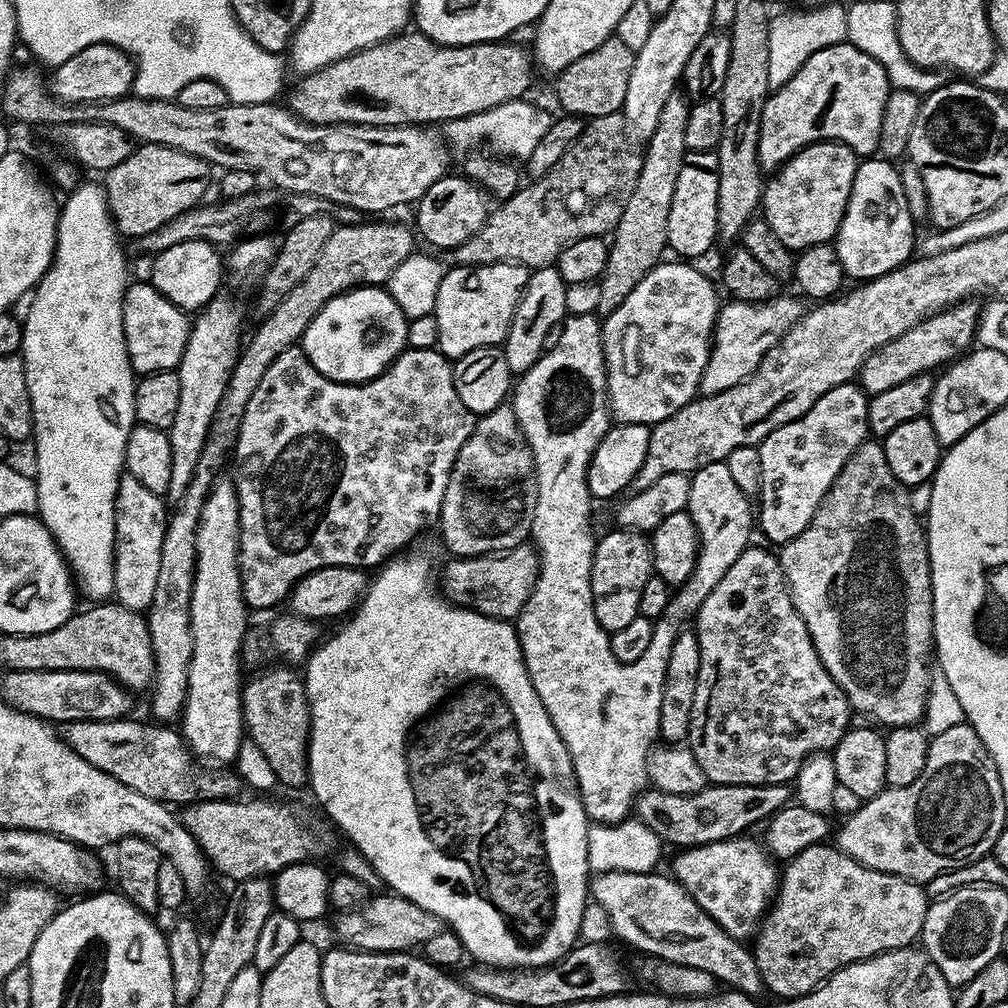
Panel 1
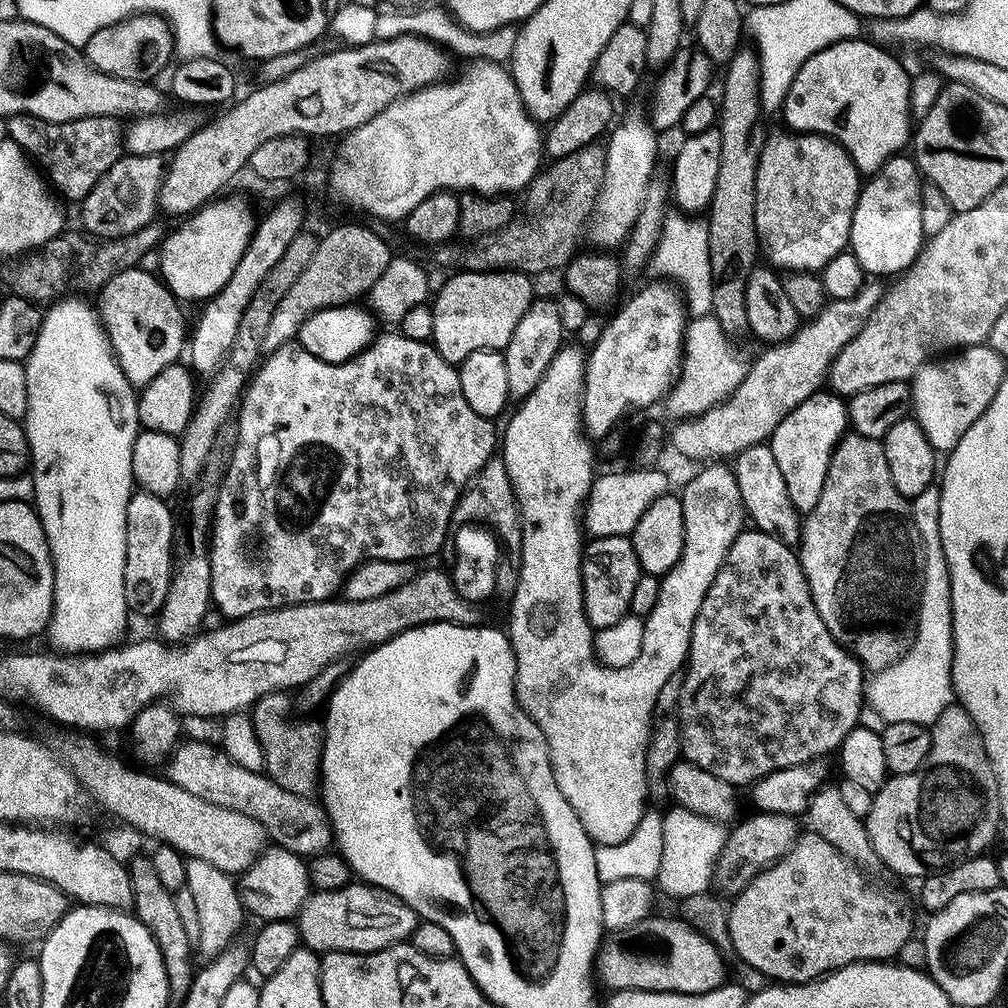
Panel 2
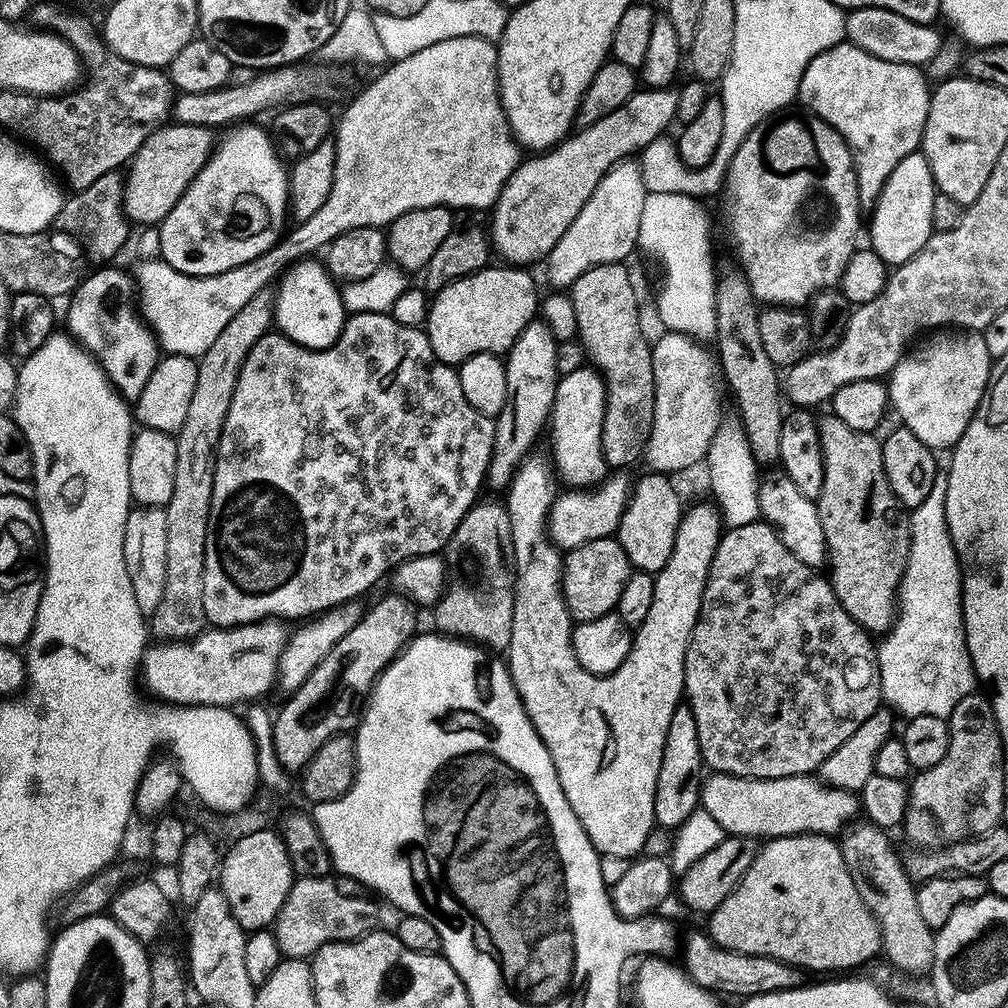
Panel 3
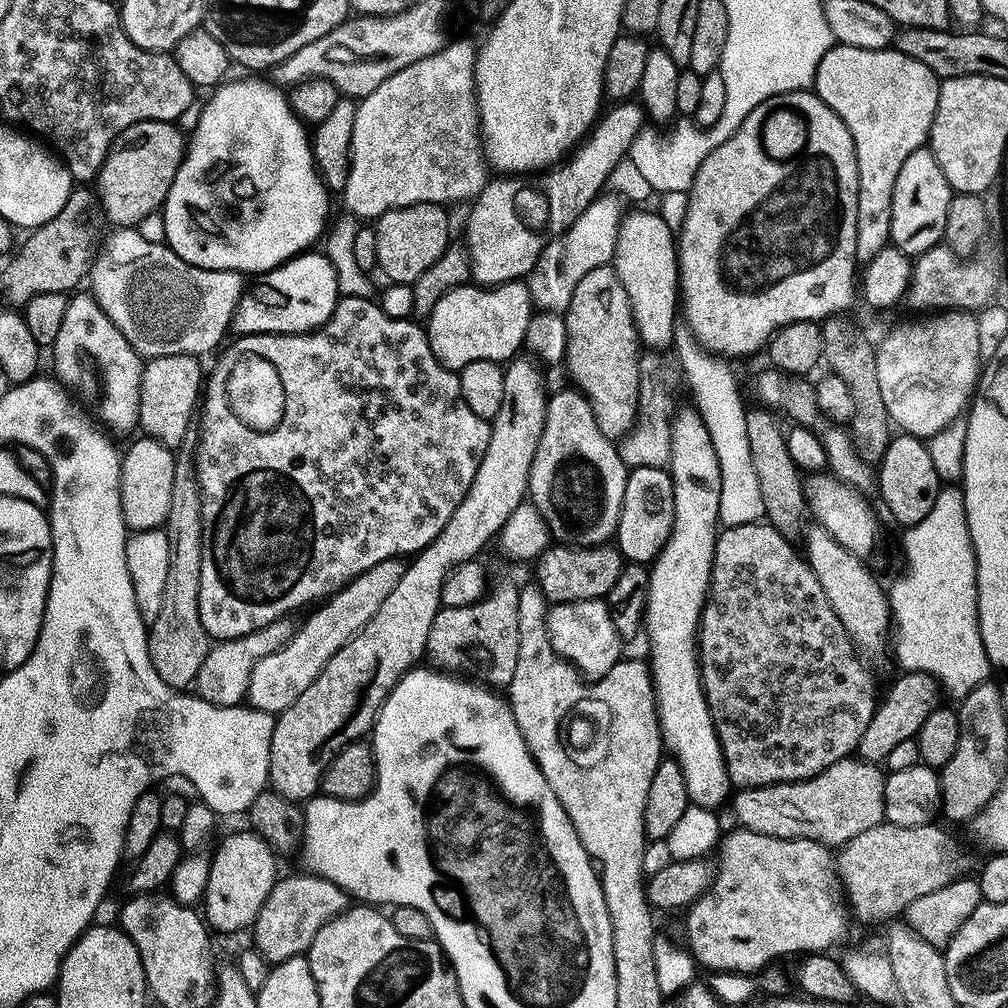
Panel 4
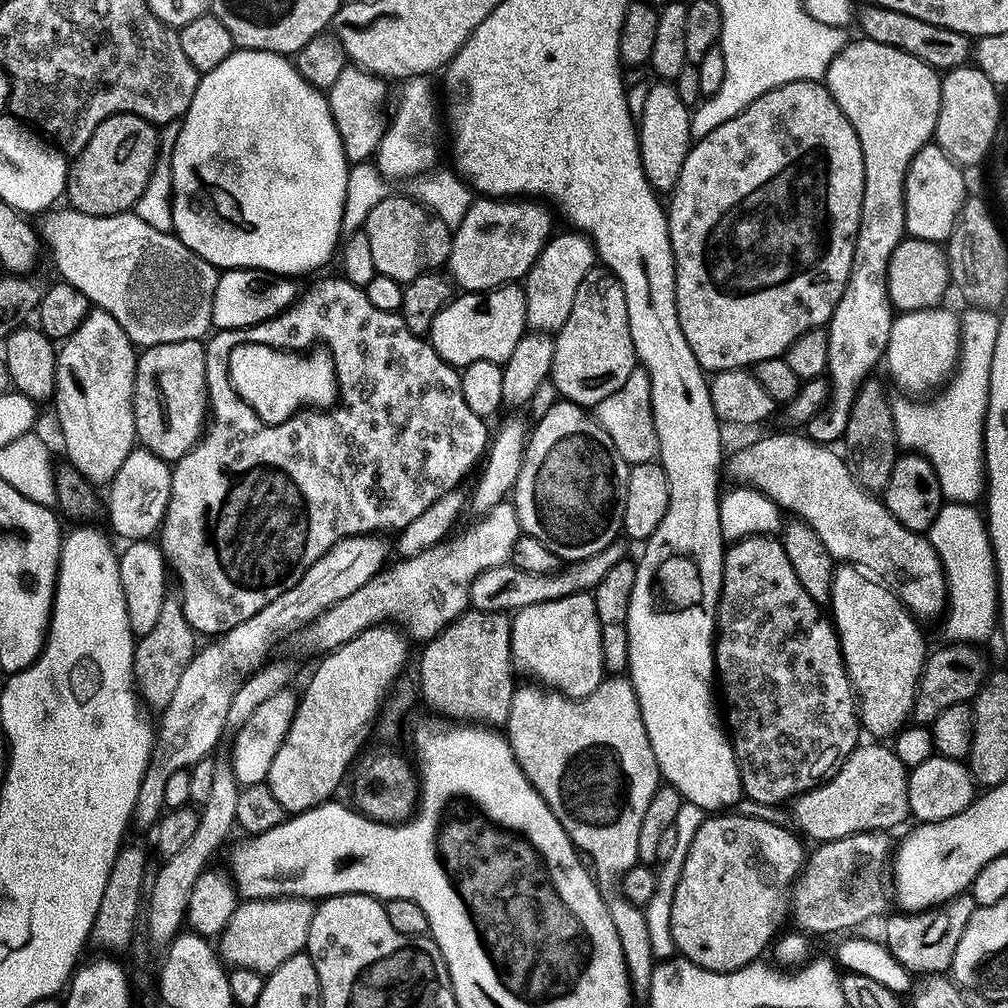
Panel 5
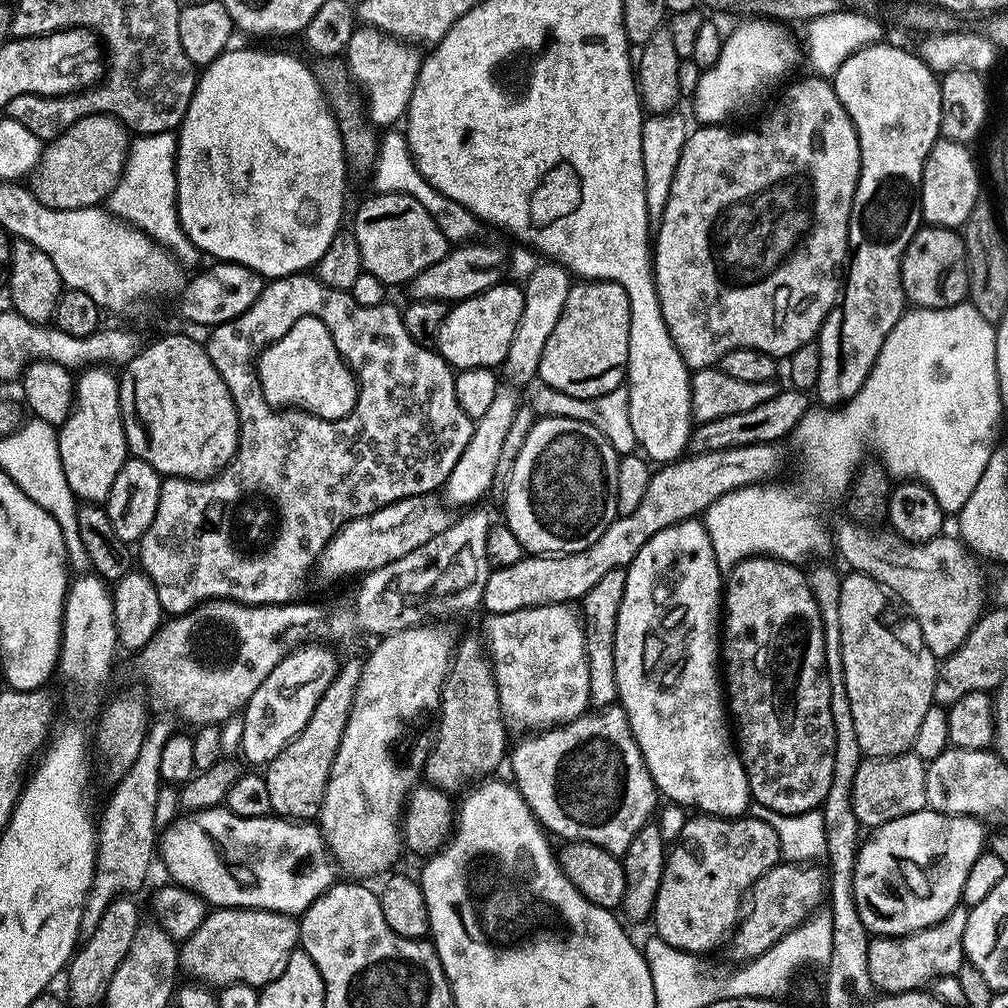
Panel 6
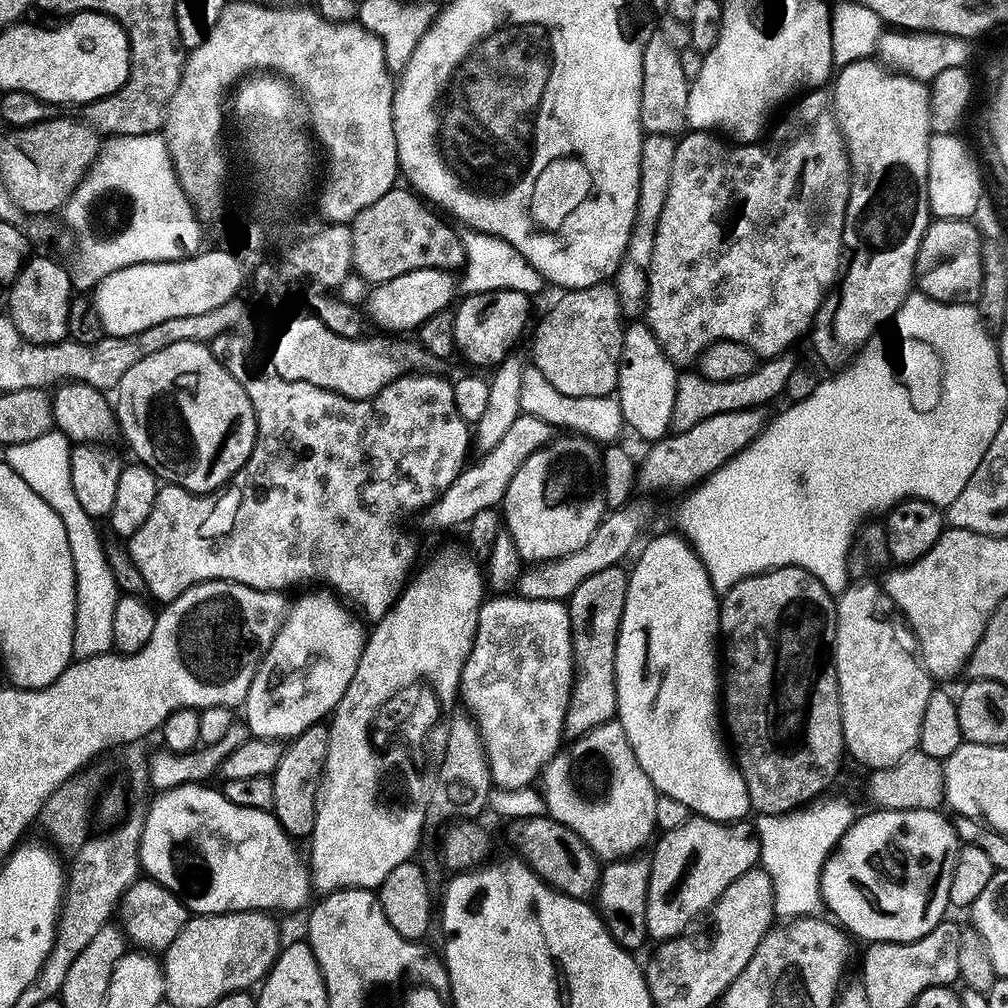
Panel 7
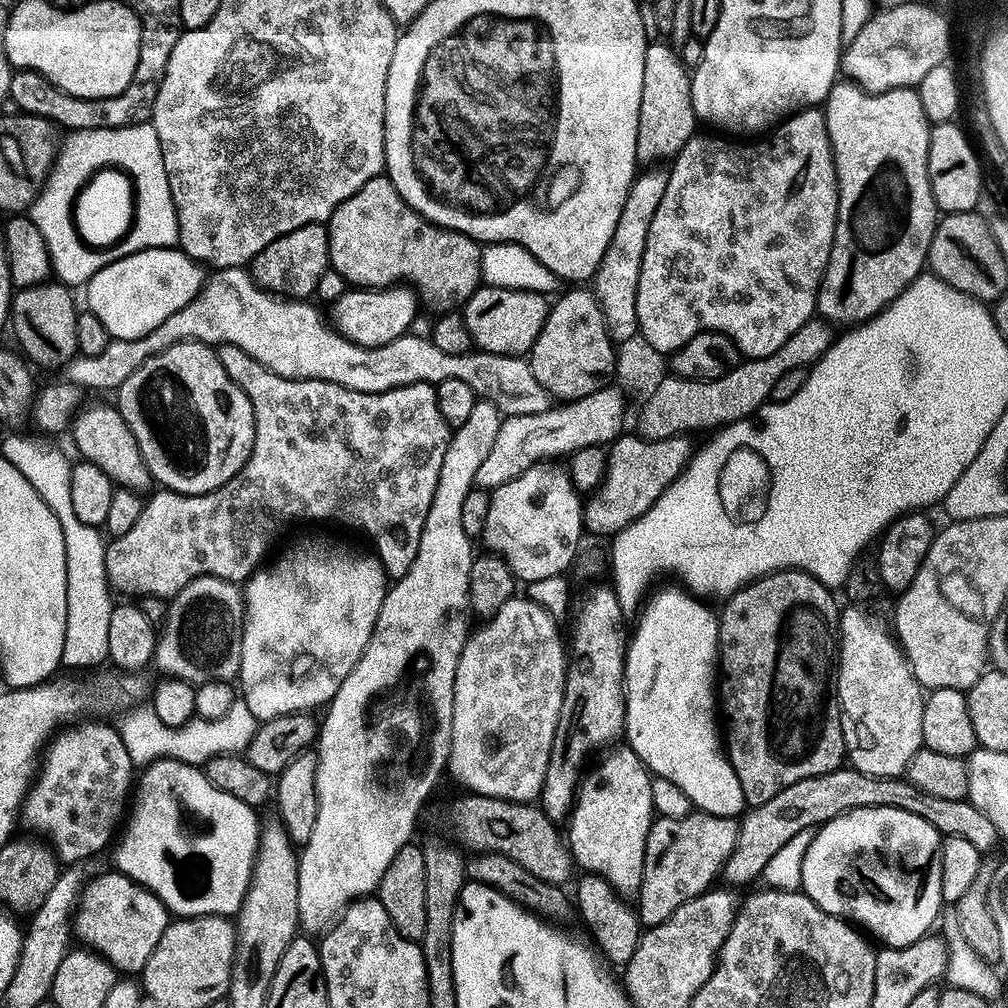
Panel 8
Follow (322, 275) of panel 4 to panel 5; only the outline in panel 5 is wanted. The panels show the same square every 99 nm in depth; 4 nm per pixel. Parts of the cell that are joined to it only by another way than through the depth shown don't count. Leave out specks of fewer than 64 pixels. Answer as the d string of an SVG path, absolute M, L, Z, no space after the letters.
M230 268L220 272L212 299L212 328L246 328L262 323L291 307L298 298L295 279L264 272L260 268Z

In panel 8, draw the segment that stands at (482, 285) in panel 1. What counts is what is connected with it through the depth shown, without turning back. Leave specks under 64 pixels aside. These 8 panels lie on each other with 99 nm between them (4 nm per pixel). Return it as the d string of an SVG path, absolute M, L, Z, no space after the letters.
M481 286L463 305L464 321L472 335L472 343L479 351L503 356L524 356L532 351L538 334L548 317L549 301L541 293L517 288Z

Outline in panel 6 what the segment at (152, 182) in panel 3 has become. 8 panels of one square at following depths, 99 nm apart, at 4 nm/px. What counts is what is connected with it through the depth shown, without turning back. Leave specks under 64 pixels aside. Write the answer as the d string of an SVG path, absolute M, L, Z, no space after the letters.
M96 112L93 116L83 116L74 126L70 126L60 136L47 141L40 154L40 163L30 180L30 191L42 202L58 210L78 210L103 205L114 186L120 180L128 161L130 130L116 116L107 116L105 112Z

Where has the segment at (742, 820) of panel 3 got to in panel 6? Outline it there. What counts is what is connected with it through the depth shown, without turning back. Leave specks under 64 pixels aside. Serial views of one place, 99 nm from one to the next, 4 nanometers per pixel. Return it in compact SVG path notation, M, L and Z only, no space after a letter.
M907 750L896 756L871 757L861 760L854 774L852 808L859 823L868 830L906 814L922 812L928 808L926 796L926 764Z

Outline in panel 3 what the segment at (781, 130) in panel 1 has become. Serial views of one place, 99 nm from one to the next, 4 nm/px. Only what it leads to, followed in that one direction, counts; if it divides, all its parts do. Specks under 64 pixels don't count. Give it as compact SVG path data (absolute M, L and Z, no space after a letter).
M841 42L818 54L808 63L802 74L798 100L805 104L803 107L811 115L822 118L834 130L838 130L852 155L860 203L871 206L875 204L878 194L882 194L882 186L886 184L886 178L890 176L894 166L898 166L898 162L902 162L906 154L919 149L932 94L928 77L917 65L883 61L881 57L875 57L852 43Z

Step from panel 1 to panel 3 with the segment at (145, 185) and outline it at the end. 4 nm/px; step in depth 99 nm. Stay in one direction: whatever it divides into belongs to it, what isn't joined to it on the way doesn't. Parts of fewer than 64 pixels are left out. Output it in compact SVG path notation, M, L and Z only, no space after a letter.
M119 171L107 172L102 174L102 178L98 178L98 182L94 182L90 186L73 191L72 197L65 199L60 205L60 212L56 215L54 221L55 227L59 231L75 237L79 241L80 247L90 257L100 260L96 262L108 262L112 255L123 246L128 240L128 228L130 229L130 221L124 214L124 182Z

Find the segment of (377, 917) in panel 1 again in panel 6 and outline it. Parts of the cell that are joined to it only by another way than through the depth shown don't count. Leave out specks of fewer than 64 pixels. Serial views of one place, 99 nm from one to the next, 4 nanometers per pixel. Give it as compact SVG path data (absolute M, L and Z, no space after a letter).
M218 908L205 915L202 926L179 945L180 967L189 972L193 981L205 986L226 984L254 984L263 986L278 978L286 970L290 954L297 951L300 926L295 915L287 912L268 912L265 908Z

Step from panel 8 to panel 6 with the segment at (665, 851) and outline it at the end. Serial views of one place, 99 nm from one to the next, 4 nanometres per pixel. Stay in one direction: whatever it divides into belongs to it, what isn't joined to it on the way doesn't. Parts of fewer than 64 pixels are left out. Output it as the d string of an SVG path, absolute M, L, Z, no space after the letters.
M747 814L739 818L693 815L686 826L682 826L682 834L667 853L664 873L650 917L650 924L656 927L653 928L655 935L660 936L662 942L683 952L704 954L700 952L714 951L723 940L725 943L731 937L742 916L742 901L752 884L762 878L766 870L781 863L781 860L778 836L774 834L774 830L770 830L770 826L766 826L766 822L755 820Z

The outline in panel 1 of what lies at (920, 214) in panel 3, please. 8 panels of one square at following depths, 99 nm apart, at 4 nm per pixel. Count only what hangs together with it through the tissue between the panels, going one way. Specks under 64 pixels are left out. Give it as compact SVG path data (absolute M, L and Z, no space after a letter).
M864 158L857 163L854 174L854 186L850 190L848 205L836 231L834 247L844 267L845 277L856 279L856 282L867 282L882 274L894 271L901 264L908 263L914 252L914 223L906 206L906 195L902 188L899 167L893 161L883 158Z

